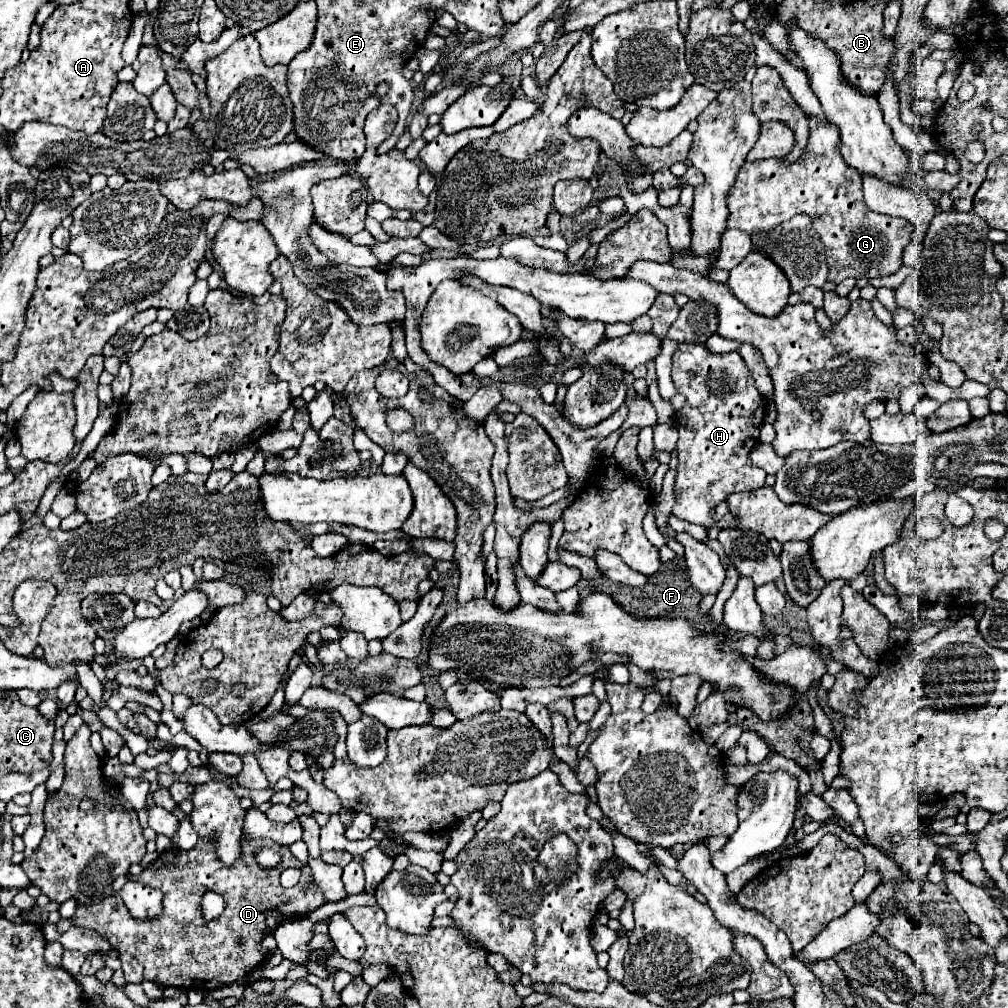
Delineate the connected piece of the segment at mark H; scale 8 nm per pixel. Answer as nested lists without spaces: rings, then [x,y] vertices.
[[[680,343],[676,353],[672,355],[672,381],[686,397],[686,407],[676,413],[676,427],[680,433],[676,451],[678,451],[678,475],[676,487],[680,489],[678,501],[672,509],[674,517],[684,521],[704,525],[704,527],[720,527],[728,529],[734,527],[734,517],[728,513],[720,523],[710,519],[710,509],[724,501],[730,493],[750,491],[764,485],[766,473],[750,463],[750,449],[758,443],[758,427],[764,421],[764,399],[758,389],[752,385],[752,375],[744,361],[736,361],[736,353],[710,353],[704,343]]]

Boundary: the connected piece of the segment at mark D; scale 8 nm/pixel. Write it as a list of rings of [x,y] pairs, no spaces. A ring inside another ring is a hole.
[[[200,837],[198,845],[190,851],[168,849],[140,873],[140,883],[164,893],[158,917],[144,921],[134,919],[124,901],[118,895],[112,895],[94,905],[78,907],[74,923],[98,931],[98,935],[106,937],[118,953],[136,957],[144,967],[144,979],[160,987],[182,987],[190,981],[198,991],[212,991],[230,985],[266,959],[266,953],[258,947],[262,937],[272,935],[286,919],[304,917],[326,903],[312,881],[310,869],[302,867],[288,847],[276,845],[270,839],[256,839],[246,845],[242,843],[242,851],[244,857],[230,867],[218,861],[212,843],[206,837]],[[260,847],[278,849],[278,853],[282,853],[282,865],[278,865],[278,869],[262,869],[254,857]],[[288,867],[302,869],[302,877],[296,887],[284,889],[280,885],[280,873]],[[206,891],[216,891],[226,901],[224,913],[214,921],[206,921],[200,911],[200,895]]]

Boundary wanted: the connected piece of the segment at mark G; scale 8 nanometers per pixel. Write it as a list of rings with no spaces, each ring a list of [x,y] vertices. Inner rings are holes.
[[[810,117],[810,139],[802,155],[794,163],[786,163],[782,159],[760,159],[760,161],[746,161],[736,181],[728,193],[728,229],[738,229],[748,233],[770,233],[772,229],[780,227],[784,221],[792,219],[798,213],[806,213],[812,219],[812,225],[824,245],[826,263],[828,263],[828,281],[840,283],[846,277],[878,277],[896,273],[902,267],[902,251],[910,243],[910,235],[914,225],[908,219],[880,215],[866,207],[862,199],[862,177],[842,161],[842,153],[838,149],[840,133],[834,123],[820,121],[818,117]]]

